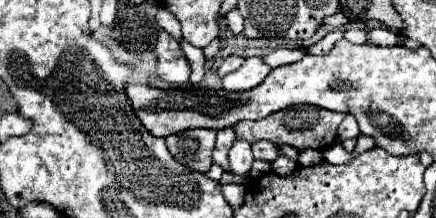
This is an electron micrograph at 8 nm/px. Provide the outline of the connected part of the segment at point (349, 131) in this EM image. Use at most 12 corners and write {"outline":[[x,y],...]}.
{"outline":[[347,114],[341,122],[339,140],[361,134],[355,116]]}

